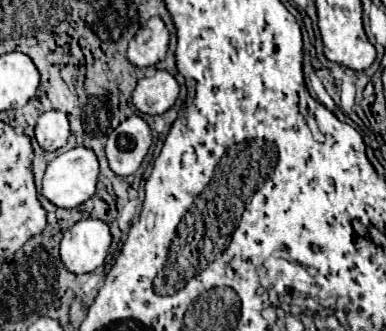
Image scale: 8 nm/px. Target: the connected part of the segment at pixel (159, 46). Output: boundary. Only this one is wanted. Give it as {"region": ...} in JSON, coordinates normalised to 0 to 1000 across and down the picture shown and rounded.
{"region":[[[394,51],[332,136],[332,178],[352,202],[404,196],[430,172],[440,100],[415,51]]]}

